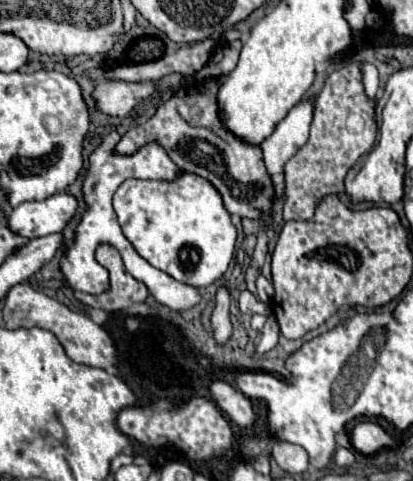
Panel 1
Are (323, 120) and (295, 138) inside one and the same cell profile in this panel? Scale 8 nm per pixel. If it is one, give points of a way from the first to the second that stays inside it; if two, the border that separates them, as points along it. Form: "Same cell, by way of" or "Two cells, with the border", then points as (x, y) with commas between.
Two cells, with the border (281, 203), (285, 198), (285, 164), (288, 163), (288, 161), (308, 142), (310, 125), (312, 124), (312, 117), (315, 105), (314, 99)

